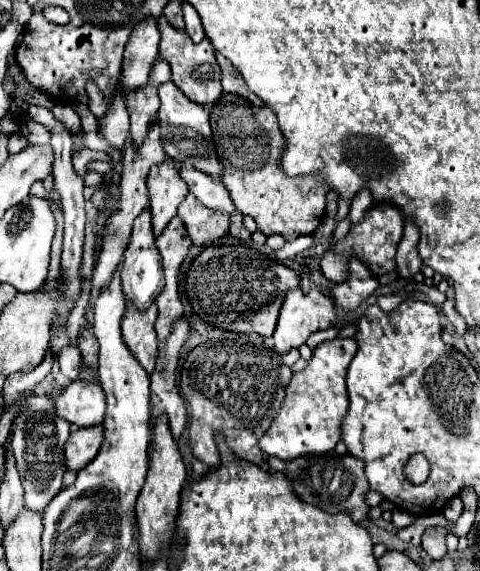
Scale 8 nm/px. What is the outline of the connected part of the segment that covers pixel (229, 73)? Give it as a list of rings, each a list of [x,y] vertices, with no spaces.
[[[216,53],[216,59],[218,59],[218,65],[222,69],[222,89],[228,91],[228,93],[242,95],[242,97],[250,99],[254,105],[262,105],[262,101],[248,89],[248,85],[244,83],[242,75],[234,69],[234,65],[226,57],[222,57],[220,53]]]

